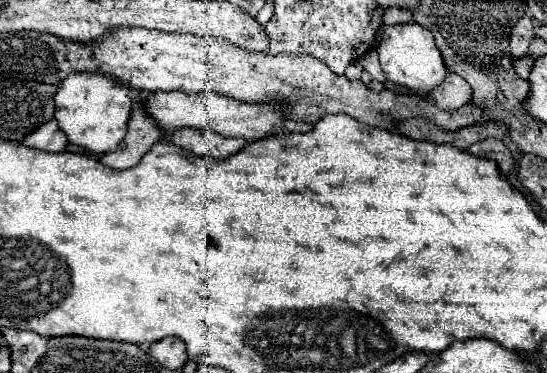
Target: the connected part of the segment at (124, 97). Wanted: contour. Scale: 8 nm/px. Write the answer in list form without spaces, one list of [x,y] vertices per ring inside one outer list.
[[[74,72],[58,86],[54,102],[54,118],[68,134],[70,144],[82,146],[88,152],[106,154],[114,152],[126,136],[132,100],[128,96],[128,88],[124,84],[116,84],[116,80],[108,80],[108,76],[96,76],[96,72]]]

